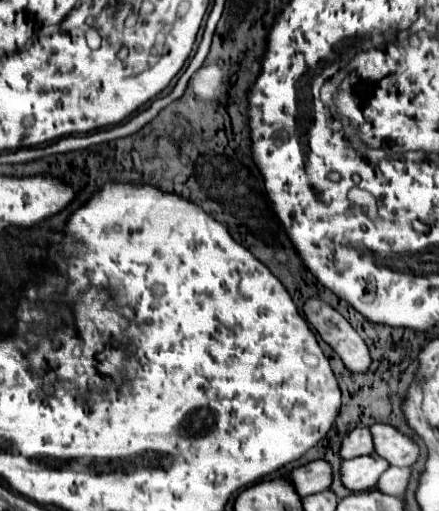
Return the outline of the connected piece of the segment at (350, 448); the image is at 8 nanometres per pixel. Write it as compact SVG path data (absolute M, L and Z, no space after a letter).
M360 427L354 429L344 441L342 441L342 457L344 459L354 459L360 455L370 455L374 453L374 441L370 435L368 427Z

